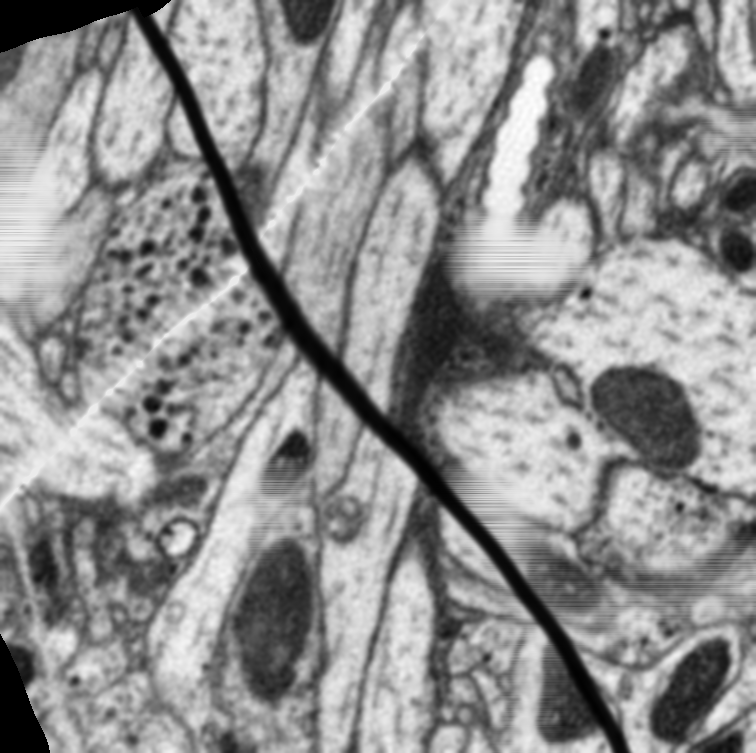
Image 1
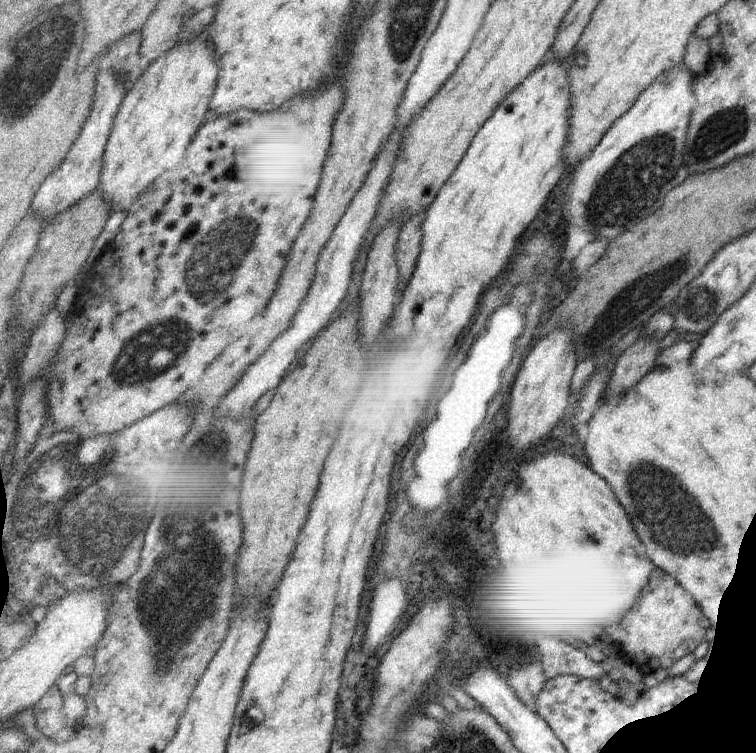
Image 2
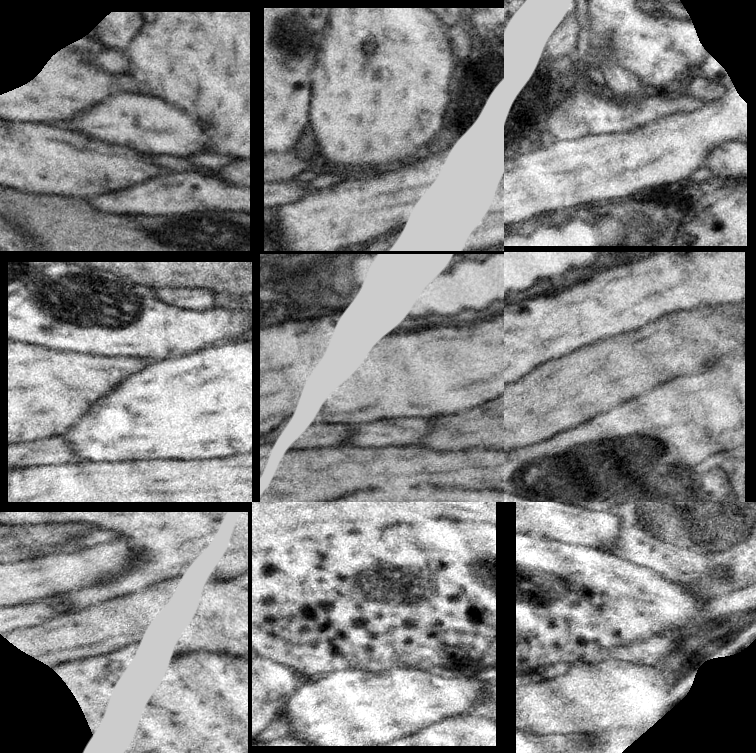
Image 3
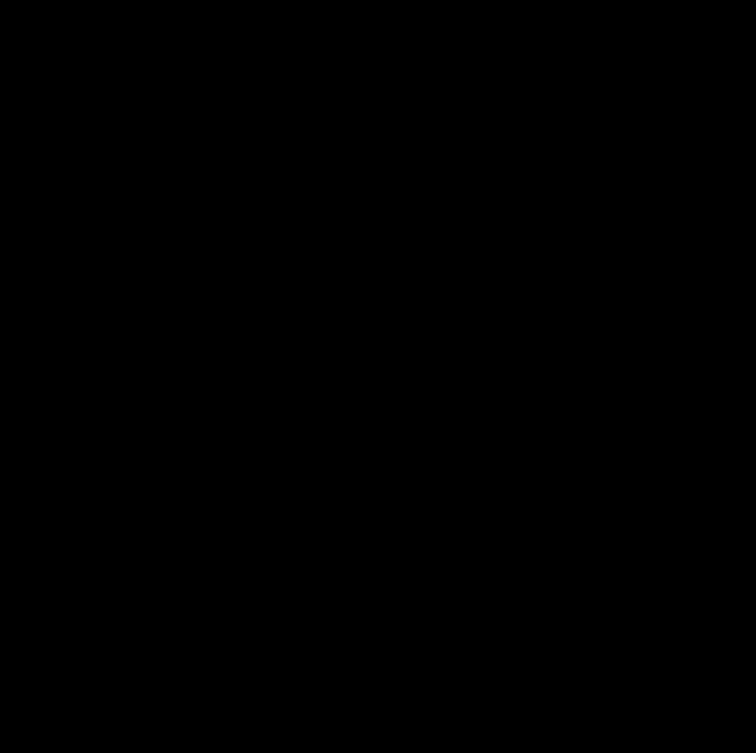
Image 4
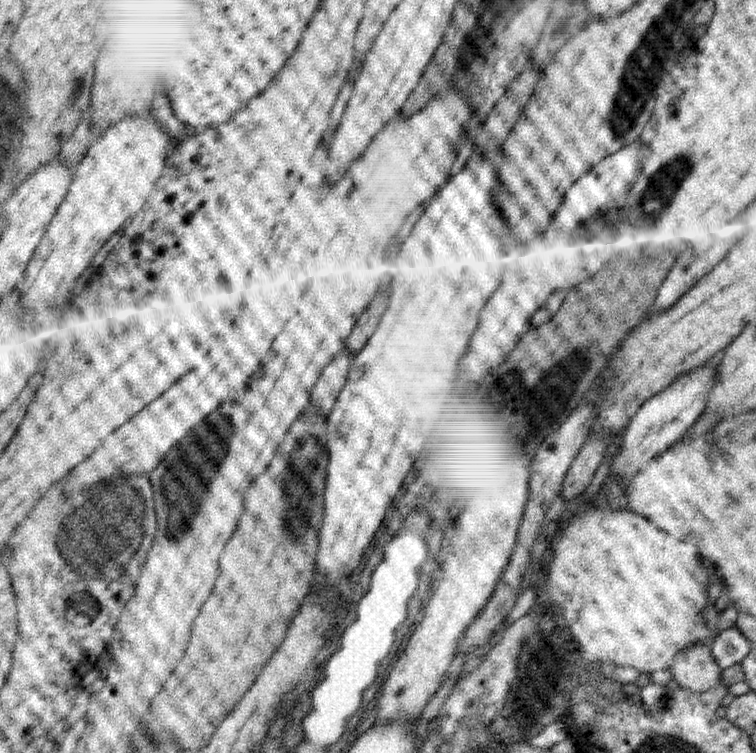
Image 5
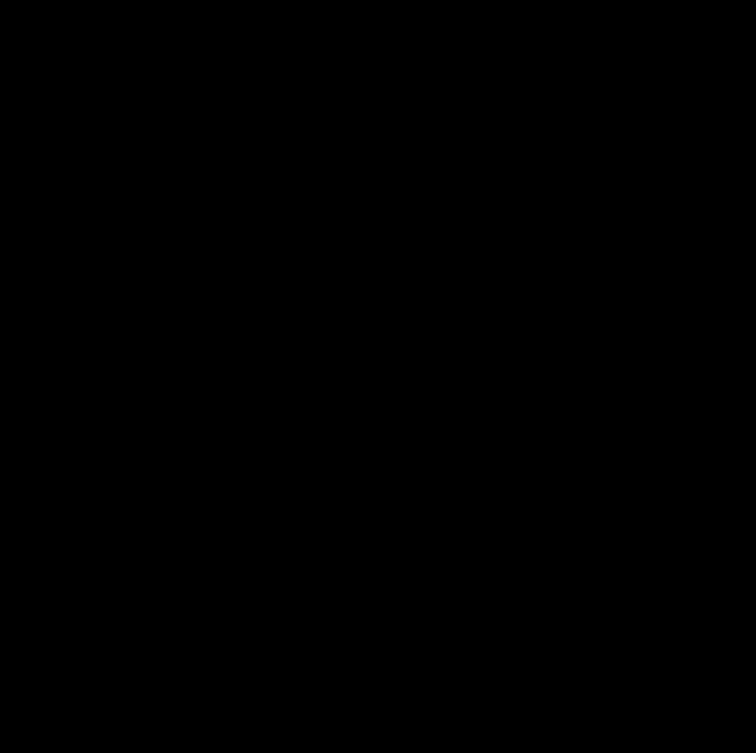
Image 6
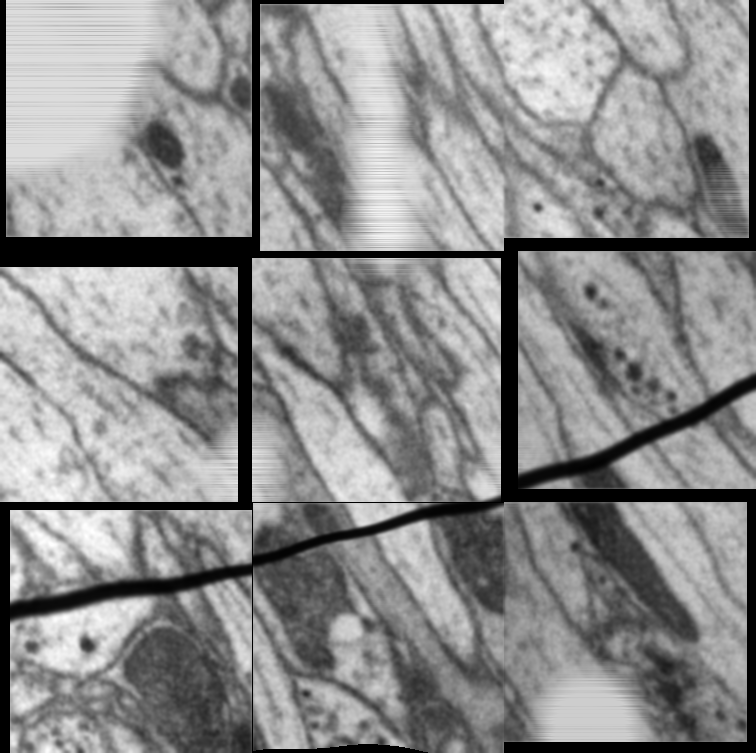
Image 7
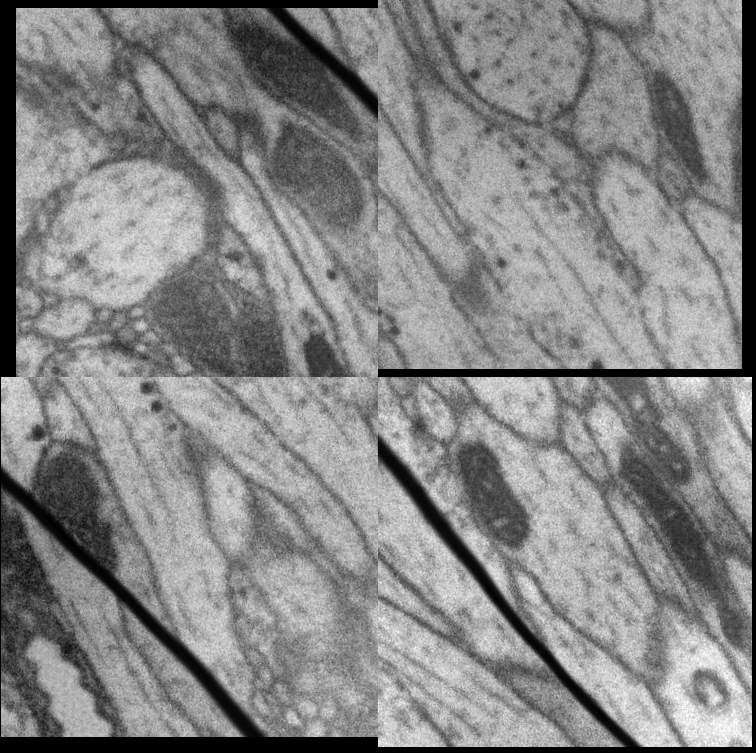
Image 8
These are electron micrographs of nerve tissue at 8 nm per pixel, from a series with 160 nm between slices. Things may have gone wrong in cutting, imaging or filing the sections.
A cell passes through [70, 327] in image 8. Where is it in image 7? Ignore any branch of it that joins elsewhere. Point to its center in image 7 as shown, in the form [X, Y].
[23, 696]

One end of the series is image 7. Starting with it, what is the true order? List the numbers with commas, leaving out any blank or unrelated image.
7, 8, 5, 3, 2, 1

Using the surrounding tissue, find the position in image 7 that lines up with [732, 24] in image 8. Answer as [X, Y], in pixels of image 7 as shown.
[743, 20]

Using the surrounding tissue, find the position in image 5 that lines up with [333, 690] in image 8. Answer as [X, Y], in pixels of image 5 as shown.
[40, 693]

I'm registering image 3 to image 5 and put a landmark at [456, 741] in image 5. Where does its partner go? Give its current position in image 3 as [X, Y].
[622, 93]

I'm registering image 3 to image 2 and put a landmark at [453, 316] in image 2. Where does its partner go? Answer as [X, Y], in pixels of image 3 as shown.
[280, 352]

